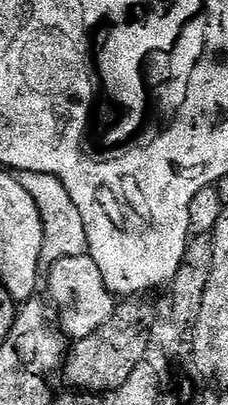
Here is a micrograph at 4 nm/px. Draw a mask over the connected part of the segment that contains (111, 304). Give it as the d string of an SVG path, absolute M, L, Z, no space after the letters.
M89 255L75 258L61 258L48 269L48 299L55 302L55 315L62 332L70 341L76 342L87 338L87 334L95 334L107 318L111 318L115 307L115 297L110 292L107 282L103 282L103 274L99 266Z

